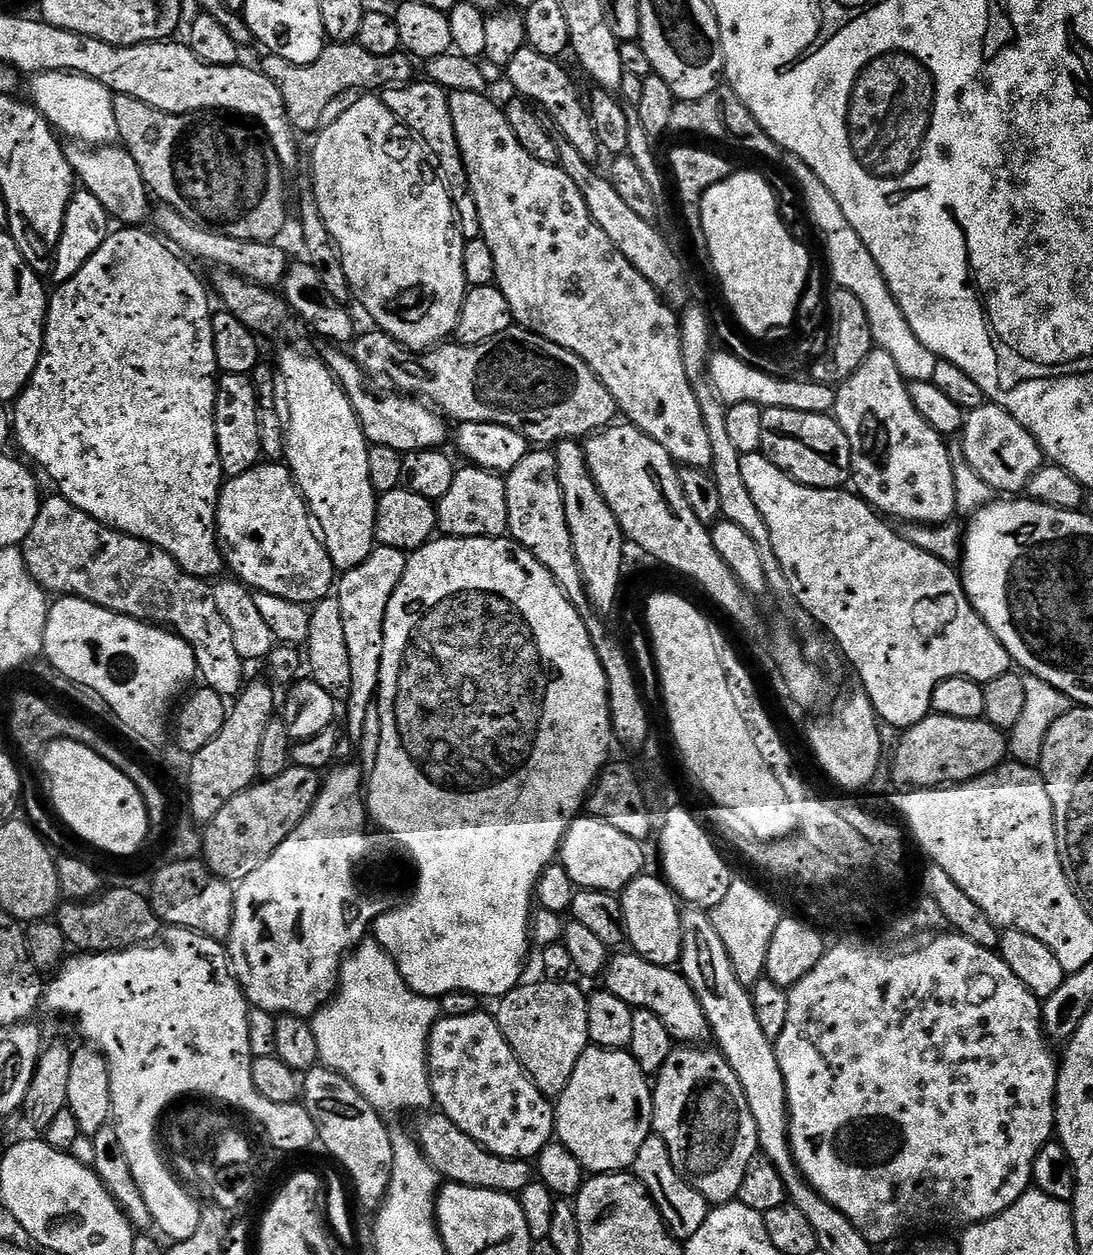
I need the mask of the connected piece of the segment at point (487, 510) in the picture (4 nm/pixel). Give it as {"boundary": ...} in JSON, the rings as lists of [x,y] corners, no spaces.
{"boundary":[[[457,467],[454,483],[440,500],[435,501],[436,527],[441,537],[494,538],[508,532],[508,485],[505,477],[485,468]]]}

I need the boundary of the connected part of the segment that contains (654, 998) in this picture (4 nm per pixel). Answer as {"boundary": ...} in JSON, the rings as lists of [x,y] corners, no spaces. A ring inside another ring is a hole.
{"boundary":[[[624,950],[613,955],[608,962],[608,969],[602,977],[603,987],[616,998],[620,998],[633,1010],[645,1008],[650,1014],[658,1014],[662,1026],[671,1034],[673,1041],[684,1046],[700,1046],[709,1039],[710,1029],[706,1010],[702,1010],[702,1002],[698,1002],[698,994],[690,986],[683,971],[675,967],[658,966],[654,962],[646,962],[646,958],[637,956],[631,950]]]}

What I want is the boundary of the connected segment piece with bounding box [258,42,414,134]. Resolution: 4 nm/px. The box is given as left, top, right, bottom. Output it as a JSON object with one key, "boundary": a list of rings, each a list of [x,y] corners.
{"boundary":[[[357,42],[325,43],[322,54],[309,64],[286,62],[281,56],[265,55],[265,60],[258,64],[259,71],[264,73],[274,86],[278,86],[278,94],[282,94],[282,102],[286,106],[286,114],[297,133],[319,133],[329,119],[328,111],[339,96],[347,92],[352,94],[376,94],[385,88],[410,84],[414,79],[412,73],[413,57],[403,51],[392,54],[370,54]]]}

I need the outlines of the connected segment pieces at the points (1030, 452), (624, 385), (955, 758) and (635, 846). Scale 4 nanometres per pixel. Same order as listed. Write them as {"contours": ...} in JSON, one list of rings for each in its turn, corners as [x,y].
{"contours":[[[[985,402],[965,415],[964,431],[960,433],[958,441],[971,469],[996,494],[1023,493],[1030,478],[1034,478],[1036,471],[1046,463],[1045,454],[1034,434],[1030,434],[1030,430],[1026,430],[1018,418],[991,402]]],[[[449,92],[448,101],[450,102],[450,118],[454,118],[454,134],[458,134],[458,146],[462,150],[462,158],[466,166],[468,175],[468,185],[474,194],[474,202],[478,206],[478,218],[480,219],[481,237],[489,244],[490,251],[494,256],[494,270],[496,271],[495,285],[506,294],[506,302],[510,302],[513,321],[521,328],[529,328],[534,334],[546,338],[550,342],[558,342],[566,350],[578,354],[588,363],[590,370],[604,383],[606,390],[616,399],[617,409],[622,413],[623,419],[631,424],[633,428],[641,428],[666,454],[670,454],[677,465],[687,468],[707,468],[712,467],[712,455],[710,454],[710,434],[706,431],[706,422],[702,418],[702,409],[698,407],[698,398],[695,390],[692,389],[690,378],[686,378],[686,366],[682,366],[682,342],[680,341],[680,322],[677,313],[671,312],[663,304],[661,293],[656,291],[654,285],[649,280],[642,278],[630,262],[606,238],[606,233],[594,218],[590,218],[590,210],[586,207],[585,200],[574,186],[574,182],[556,164],[538,162],[538,158],[530,158],[526,150],[522,150],[518,138],[514,138],[514,130],[510,130],[510,122],[506,122],[504,109],[498,103],[488,100],[485,94],[470,94],[469,92]]],[[[930,714],[907,729],[894,745],[892,776],[905,789],[938,788],[946,784],[963,784],[976,776],[993,772],[1005,763],[1008,736],[986,719],[946,718]]],[[[581,814],[566,830],[564,840],[560,843],[558,860],[564,865],[566,874],[570,874],[577,889],[589,888],[620,894],[645,871],[644,848],[641,841],[622,834],[622,830],[610,826],[610,822]]]]}

